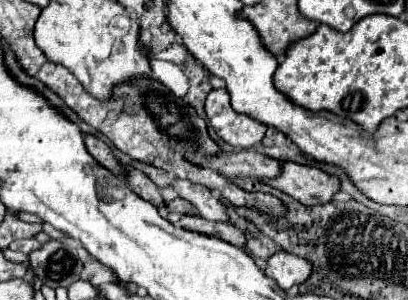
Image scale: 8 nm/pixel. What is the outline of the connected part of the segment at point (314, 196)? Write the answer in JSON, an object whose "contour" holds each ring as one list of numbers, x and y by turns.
{"contour":[[285,161,283,173,263,183,291,195,303,205,323,205,327,201,333,201,333,195,341,185,335,175,329,175,319,167,301,165,295,161]]}

